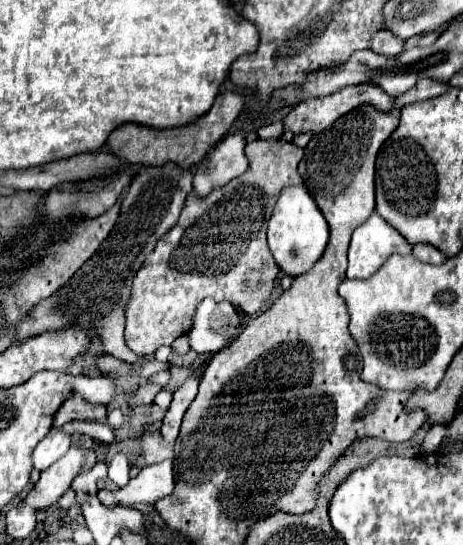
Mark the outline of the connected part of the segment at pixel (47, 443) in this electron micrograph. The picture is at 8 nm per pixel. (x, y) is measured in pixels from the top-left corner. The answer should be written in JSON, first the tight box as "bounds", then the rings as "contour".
{"bounds":[32,427,70,471],"contour":[[[52,427],[50,433],[46,435],[46,439],[42,439],[38,443],[38,447],[32,453],[32,463],[34,469],[44,471],[48,469],[54,461],[58,461],[66,451],[70,449],[70,435],[62,433],[62,429]]]}

